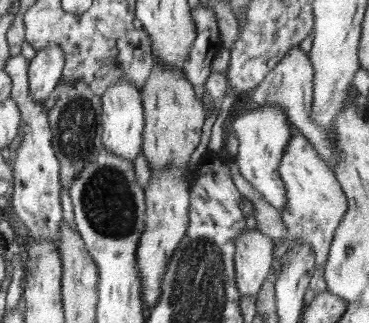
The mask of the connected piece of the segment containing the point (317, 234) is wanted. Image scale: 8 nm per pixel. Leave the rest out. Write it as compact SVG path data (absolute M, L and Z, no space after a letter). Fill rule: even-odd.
M298 132L290 137L278 170L284 181L287 198L287 205L281 210L282 221L288 229L285 243L300 239L309 244L314 251L315 263L324 267L336 229L348 210L348 199L341 184L333 170L318 156L310 141Z

